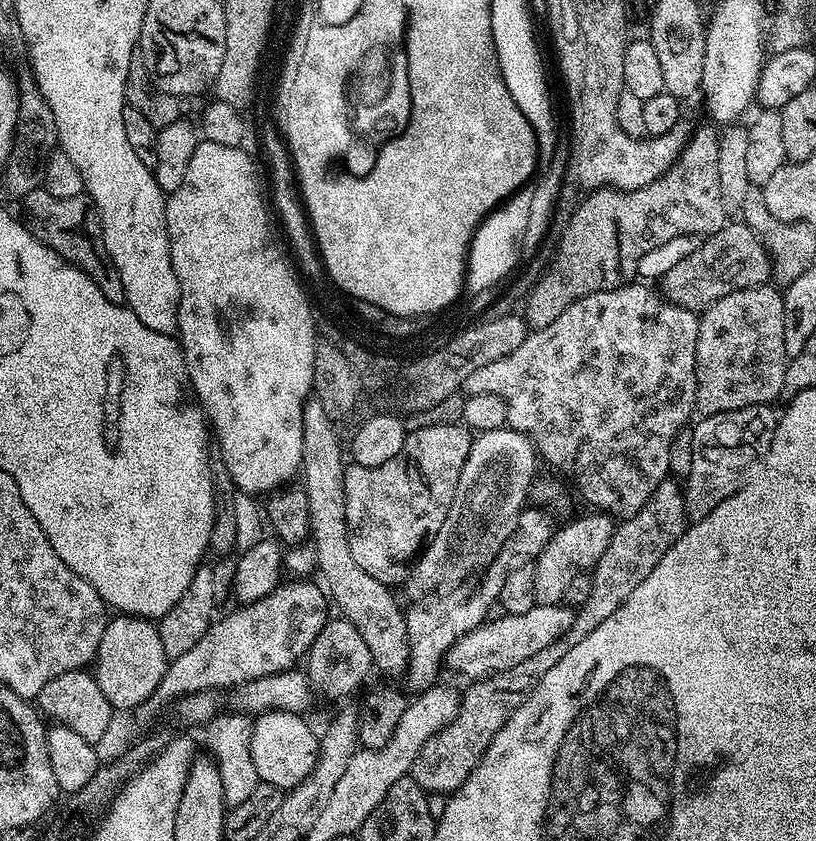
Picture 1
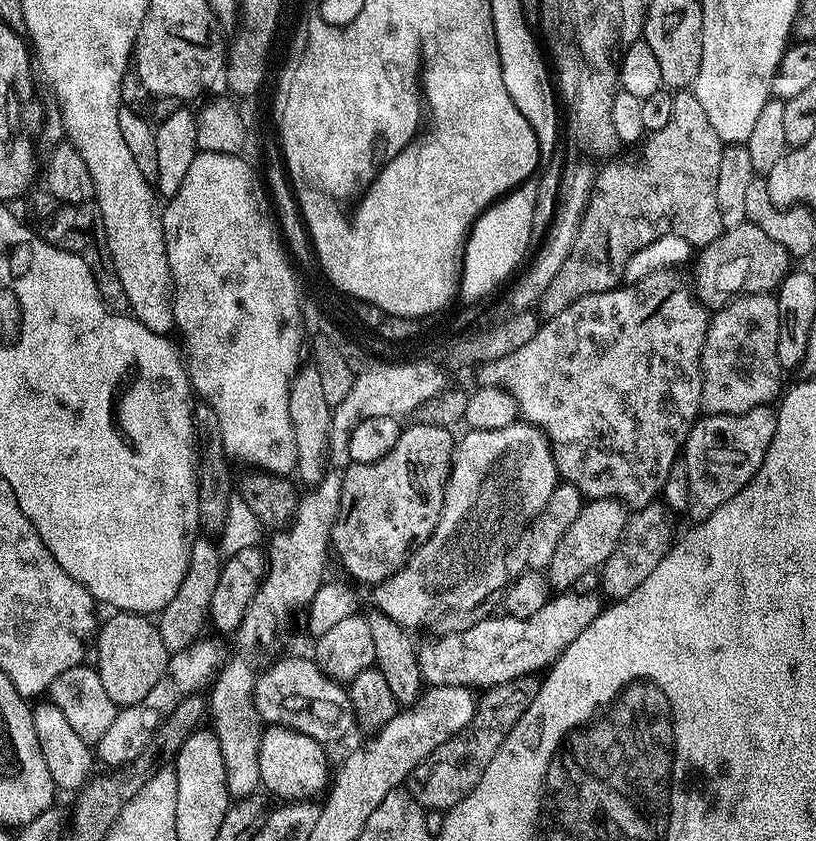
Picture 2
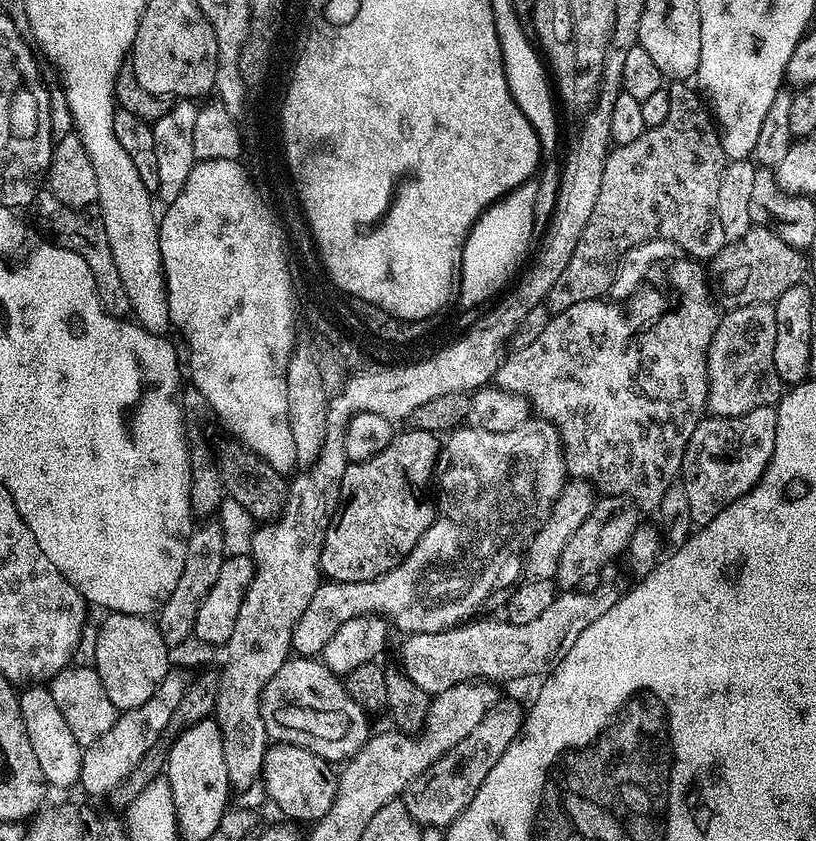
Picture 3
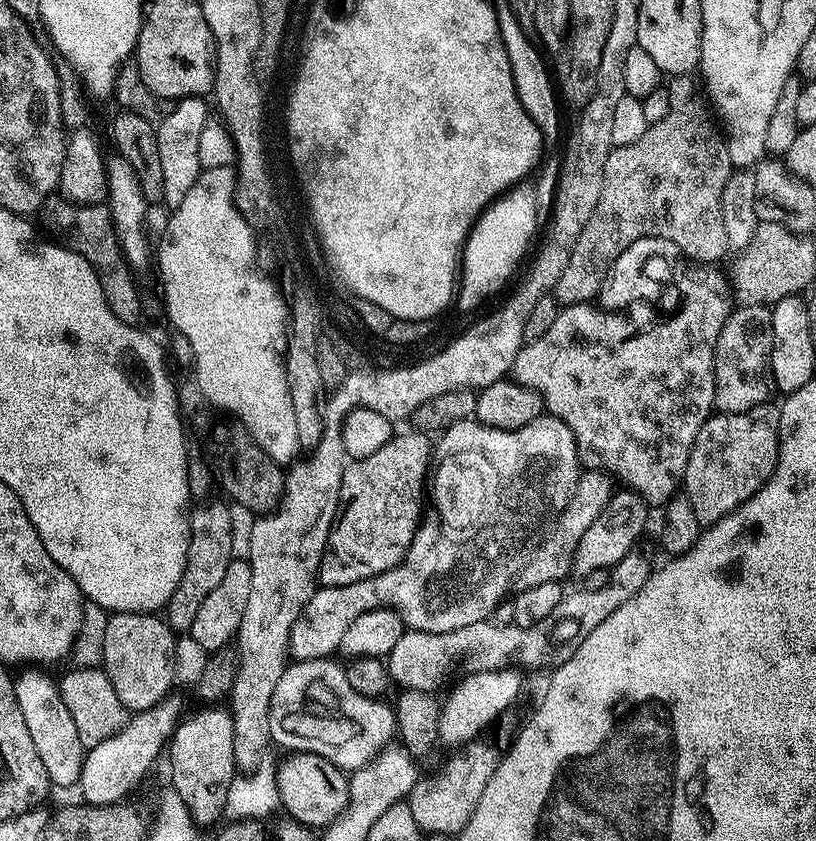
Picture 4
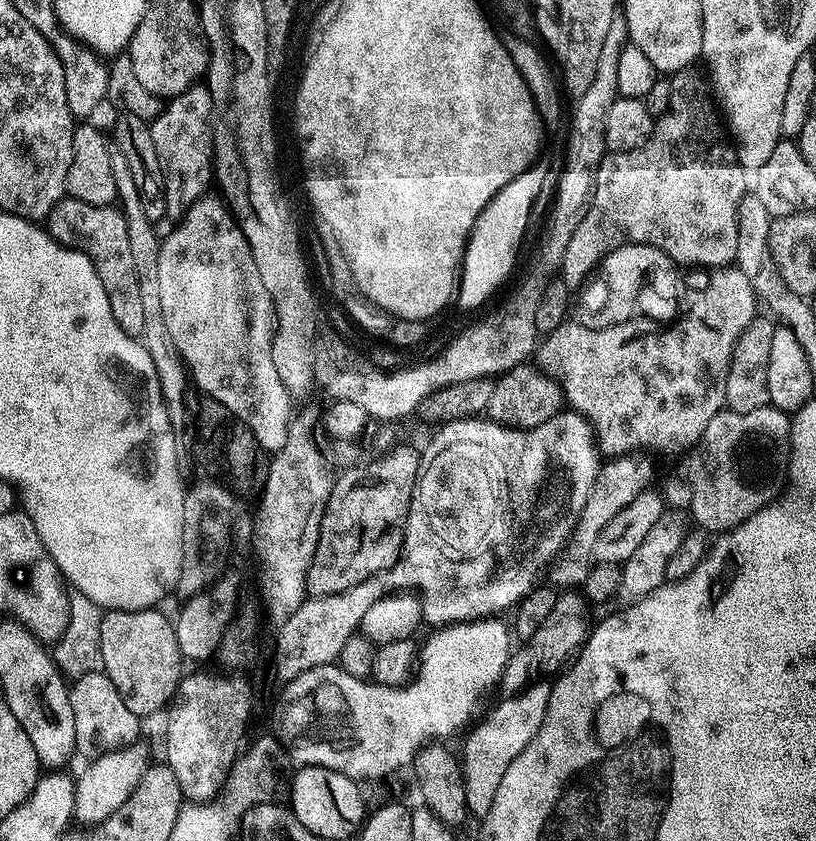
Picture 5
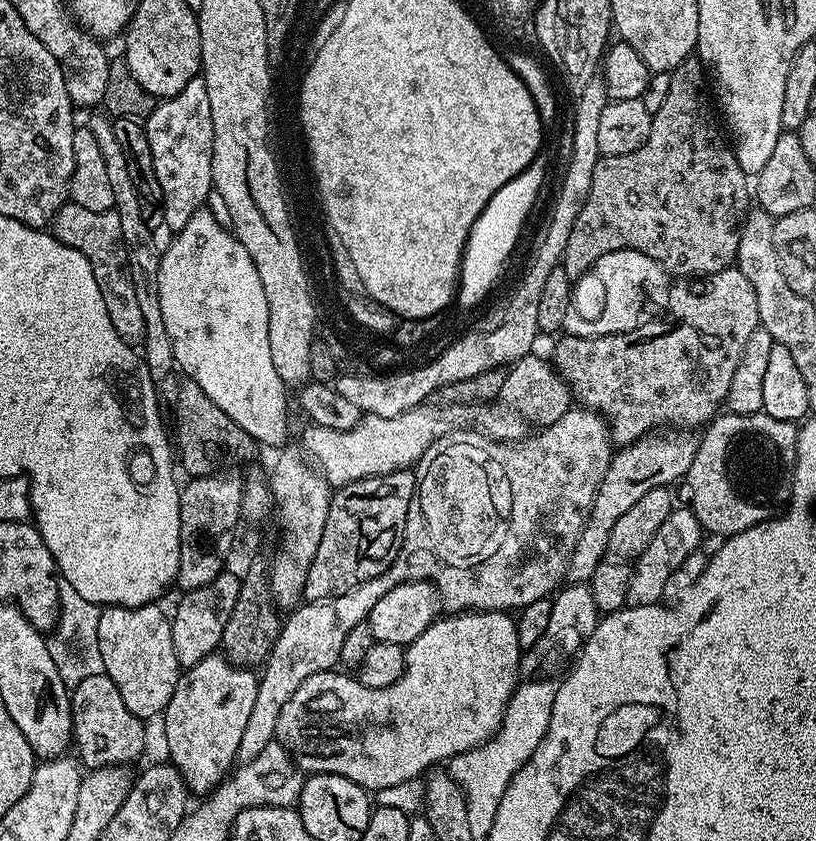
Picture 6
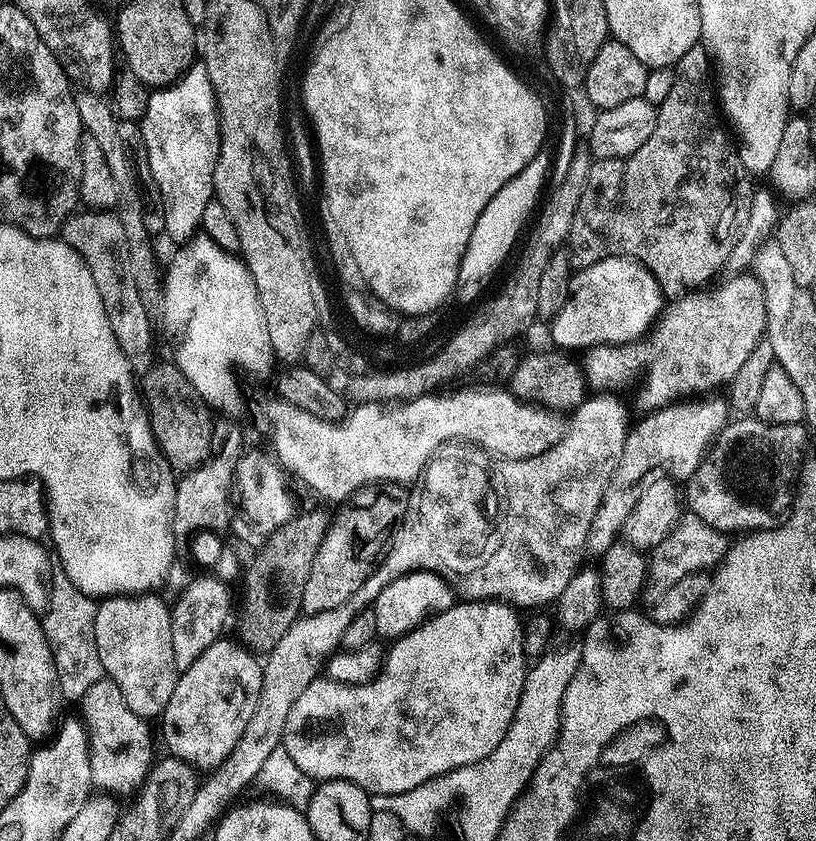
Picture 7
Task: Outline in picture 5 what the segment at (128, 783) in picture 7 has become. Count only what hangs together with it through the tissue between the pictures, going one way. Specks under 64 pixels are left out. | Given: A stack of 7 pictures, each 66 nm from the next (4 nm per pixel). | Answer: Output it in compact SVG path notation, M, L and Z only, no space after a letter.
M103 671L91 672L85 676L75 677L68 689L70 710L74 710L74 742L76 752L91 762L107 752L116 752L141 739L141 717L135 716L122 702L122 694L114 690L114 682Z

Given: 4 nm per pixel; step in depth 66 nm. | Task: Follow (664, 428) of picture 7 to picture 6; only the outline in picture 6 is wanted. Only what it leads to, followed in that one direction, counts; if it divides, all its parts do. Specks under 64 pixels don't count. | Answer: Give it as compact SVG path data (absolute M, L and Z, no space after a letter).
M680 430L676 437L664 436L672 434L649 434L641 440L635 440L632 444L623 445L622 450L617 451L611 462L608 463L606 474L594 494L592 509L588 514L588 520L584 523L584 529L578 534L578 542L568 559L566 580L568 584L587 584L592 577L594 566L605 559L608 547L610 530L614 528L614 522L642 498L642 494L650 494L650 490L672 486L675 480L683 481L690 470L690 462L694 462L696 445L695 435Z

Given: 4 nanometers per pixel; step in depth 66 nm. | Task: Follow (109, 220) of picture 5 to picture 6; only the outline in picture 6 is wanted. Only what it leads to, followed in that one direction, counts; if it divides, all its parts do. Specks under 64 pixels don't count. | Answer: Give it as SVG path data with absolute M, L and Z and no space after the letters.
M66 202L51 220L50 231L56 239L78 250L78 254L90 262L94 282L98 282L98 290L102 290L102 302L106 302L114 330L118 330L118 334L129 344L139 345L144 338L146 320L142 318L142 309L138 306L138 294L134 294L134 282L128 269L128 251L122 238L122 222L116 211L86 210L86 206Z

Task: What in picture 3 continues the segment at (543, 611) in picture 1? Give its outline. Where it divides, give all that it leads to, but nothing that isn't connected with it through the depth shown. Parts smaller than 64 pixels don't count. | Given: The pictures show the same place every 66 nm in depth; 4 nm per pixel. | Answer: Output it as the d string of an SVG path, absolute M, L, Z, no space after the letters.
M608 586L594 590L594 594L564 590L556 595L554 602L550 602L550 607L539 618L534 618L534 622L510 624L504 618L473 619L442 632L413 632L405 639L408 641L404 644L402 668L415 686L427 694L450 690L450 686L469 682L539 677L566 655L570 646L578 642L578 634L582 634L590 622L598 622L598 618L602 618L602 614L606 614L617 599L618 592Z

